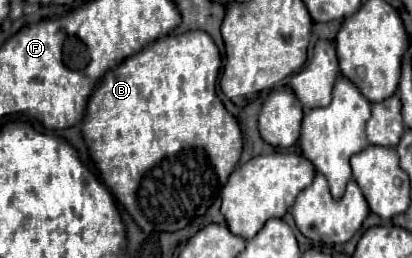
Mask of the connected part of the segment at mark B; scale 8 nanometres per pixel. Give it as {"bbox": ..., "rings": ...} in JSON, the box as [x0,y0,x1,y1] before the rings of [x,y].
{"bbox":[82,32,240,232],"rings":[[[208,32],[168,34],[108,70],[88,100],[82,122],[84,142],[104,184],[144,232],[174,232],[188,226],[194,218],[204,216],[240,160],[240,126],[216,94],[220,64],[218,46]]]}

